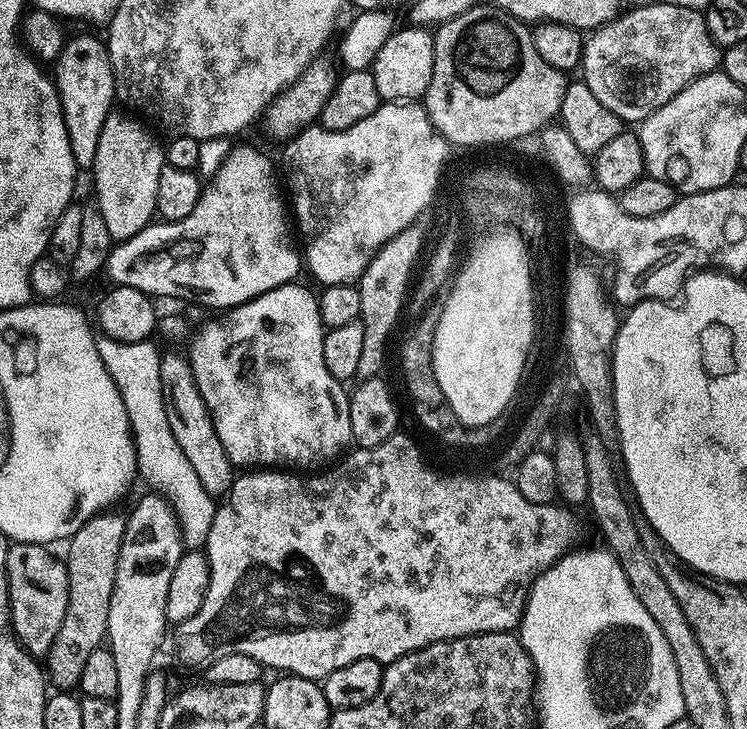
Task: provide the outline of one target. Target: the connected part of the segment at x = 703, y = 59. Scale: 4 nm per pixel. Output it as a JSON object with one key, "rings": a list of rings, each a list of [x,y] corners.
{"rings":[[[660,2],[627,12],[595,29],[585,39],[582,82],[594,90],[594,98],[620,121],[639,122],[666,106],[690,82],[717,71],[722,64],[722,49],[710,38],[699,8]]]}

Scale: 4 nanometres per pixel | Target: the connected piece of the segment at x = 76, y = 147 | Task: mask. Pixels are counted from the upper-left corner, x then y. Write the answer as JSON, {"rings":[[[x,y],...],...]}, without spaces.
{"rings":[[[76,36],[65,43],[60,51],[60,57],[54,62],[54,83],[56,92],[60,95],[60,105],[62,114],[66,122],[66,134],[70,138],[70,150],[74,154],[74,162],[77,169],[91,169],[95,162],[95,155],[98,149],[99,138],[102,133],[103,123],[114,111],[114,101],[116,100],[116,87],[114,86],[114,74],[110,66],[108,49],[103,39],[95,40],[92,36]]]}

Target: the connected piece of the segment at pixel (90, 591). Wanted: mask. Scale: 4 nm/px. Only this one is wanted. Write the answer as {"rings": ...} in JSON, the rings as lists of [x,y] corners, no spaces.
{"rings":[[[105,510],[90,517],[67,541],[68,556],[68,601],[66,618],[62,618],[62,630],[54,638],[54,646],[48,651],[46,668],[60,678],[61,687],[75,687],[82,674],[82,659],[79,654],[93,652],[105,643],[110,618],[110,594],[114,594],[114,574],[118,570],[118,554],[124,537],[123,515]]]}

